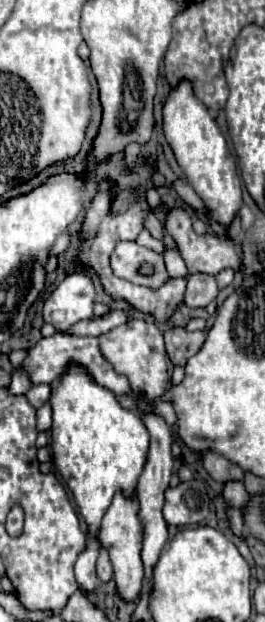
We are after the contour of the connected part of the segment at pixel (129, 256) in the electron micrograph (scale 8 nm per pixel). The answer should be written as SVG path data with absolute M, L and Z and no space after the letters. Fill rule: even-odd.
M118 242L112 256L110 256L110 266L112 266L112 272L118 278L124 278L132 284L148 286L148 288L154 288L154 290L164 286L164 282L170 280L170 274L164 266L162 254L158 254L150 248L138 246L136 242ZM142 262L148 262L148 264L154 266L154 276L152 278L144 278L136 272L136 268Z

